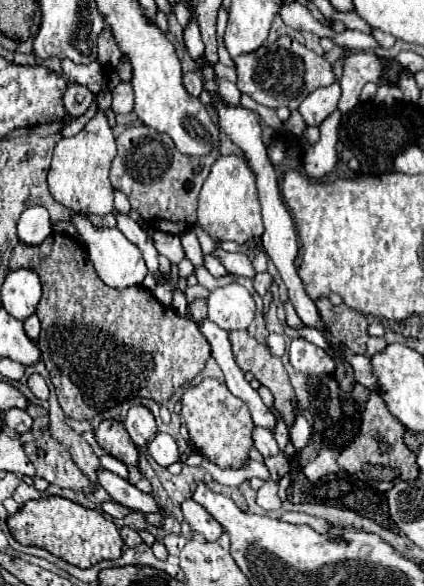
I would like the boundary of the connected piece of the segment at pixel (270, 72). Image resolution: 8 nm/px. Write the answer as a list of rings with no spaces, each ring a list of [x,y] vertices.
[[[279,37],[271,45],[263,45],[253,53],[241,55],[235,59],[237,65],[237,87],[241,93],[249,95],[261,105],[267,107],[289,107],[297,109],[301,99],[307,93],[313,93],[317,87],[333,85],[337,81],[333,73],[333,63],[329,63],[325,57],[317,55],[315,51],[307,49],[305,45],[297,43],[291,37]]]

